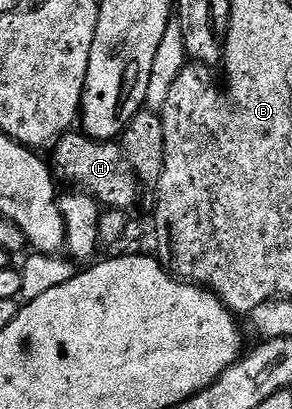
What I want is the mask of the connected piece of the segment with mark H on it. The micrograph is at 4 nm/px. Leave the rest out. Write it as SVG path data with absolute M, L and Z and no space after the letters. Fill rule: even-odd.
M70 130L52 145L51 153L52 152L52 171L56 173L62 181L65 179L67 183L73 184L69 186L93 197L99 205L109 210L117 209L120 212L128 213L136 204L139 190L141 190L141 183L134 170L133 164L129 162L125 149L120 143L111 140L93 140L90 136L86 136L80 131Z

